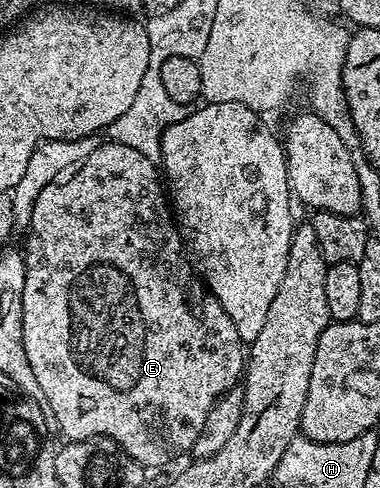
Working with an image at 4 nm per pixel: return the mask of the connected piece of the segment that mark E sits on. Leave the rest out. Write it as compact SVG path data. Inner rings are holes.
M110 139L104 140L97 151L93 151L93 155L85 155L81 163L65 167L65 171L53 178L53 183L48 183L41 190L41 195L37 195L37 203L33 203L33 215L26 233L27 249L23 253L25 355L29 359L29 367L33 367L33 375L37 375L41 391L45 391L45 404L53 407L54 424L59 424L64 438L67 441L84 441L90 437L108 437L119 444L138 465L144 467L163 465L178 453L186 454L193 447L215 401L240 384L245 373L245 342L237 335L233 319L225 315L225 307L221 307L221 303L203 284L185 256L183 238L156 162L145 159L145 155L141 155L141 151L133 151L133 147L125 147Z

